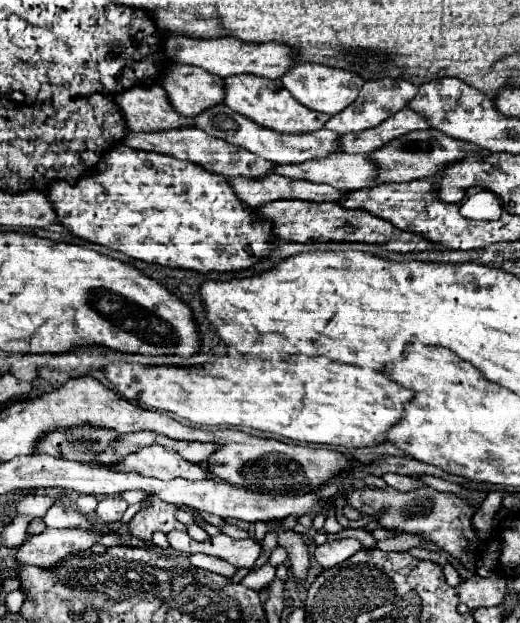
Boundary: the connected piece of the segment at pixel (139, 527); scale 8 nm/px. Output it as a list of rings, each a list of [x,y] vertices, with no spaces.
[[[151,496],[149,498],[151,502],[151,508],[145,508],[141,512],[137,512],[129,524],[129,532],[131,536],[135,538],[141,538],[141,540],[149,540],[153,536],[155,530],[161,530],[161,532],[170,532],[173,528],[177,530],[183,530],[185,526],[181,526],[181,522],[175,520],[175,511],[184,510],[191,512],[194,517],[194,521],[199,523],[199,526],[204,528],[205,522],[202,522],[202,518],[199,512],[195,509],[187,506],[175,506],[163,500],[157,500],[157,496]]]

